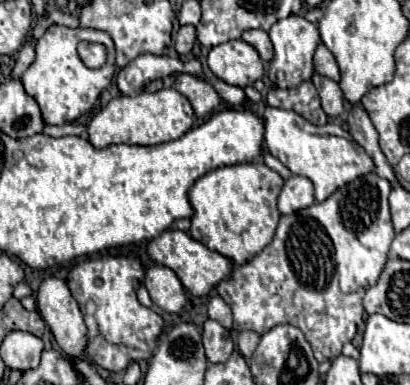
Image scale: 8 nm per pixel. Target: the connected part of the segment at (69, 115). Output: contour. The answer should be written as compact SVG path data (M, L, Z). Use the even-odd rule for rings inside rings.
M52 24L46 34L38 40L36 44L36 60L34 64L24 72L22 84L24 90L38 102L42 118L46 124L64 124L64 122L74 122L82 114L86 114L98 100L100 92L106 90L112 82L116 64L114 64L114 42L106 32L100 30L90 30L90 28L68 28L68 26L56 26ZM78 42L98 42L106 46L108 58L106 64L100 68L88 68L78 52L76 46Z

